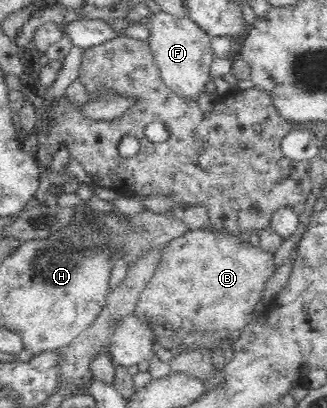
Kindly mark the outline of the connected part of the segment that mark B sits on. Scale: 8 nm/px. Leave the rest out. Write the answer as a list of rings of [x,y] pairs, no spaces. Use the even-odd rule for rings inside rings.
[[[213,228],[190,230],[188,233],[176,237],[176,239],[167,243],[162,249],[161,261],[157,265],[156,273],[154,273],[153,278],[150,279],[148,285],[143,289],[132,315],[139,317],[142,321],[150,322],[149,326],[158,337],[159,345],[170,350],[173,355],[190,353],[192,349],[201,349],[203,351],[210,351],[211,353],[216,350],[224,352],[225,350],[233,349],[236,341],[240,339],[240,335],[244,329],[247,328],[247,325],[259,322],[254,319],[254,313],[256,313],[258,303],[262,301],[266,281],[268,281],[268,279],[274,275],[274,271],[276,271],[276,267],[274,266],[274,253],[270,252],[270,257],[268,257],[268,255],[266,255],[268,252],[269,251],[264,251],[259,245],[252,245],[250,242],[240,241],[235,233],[228,233],[227,231]]]

